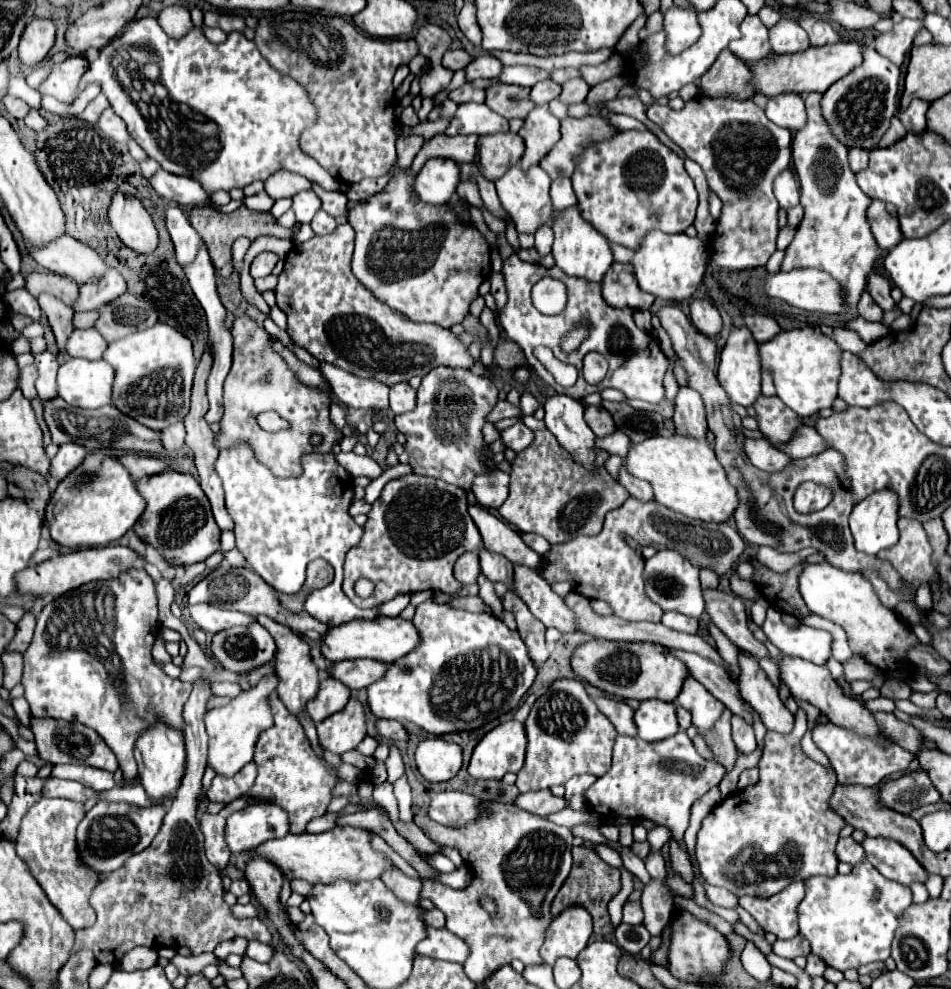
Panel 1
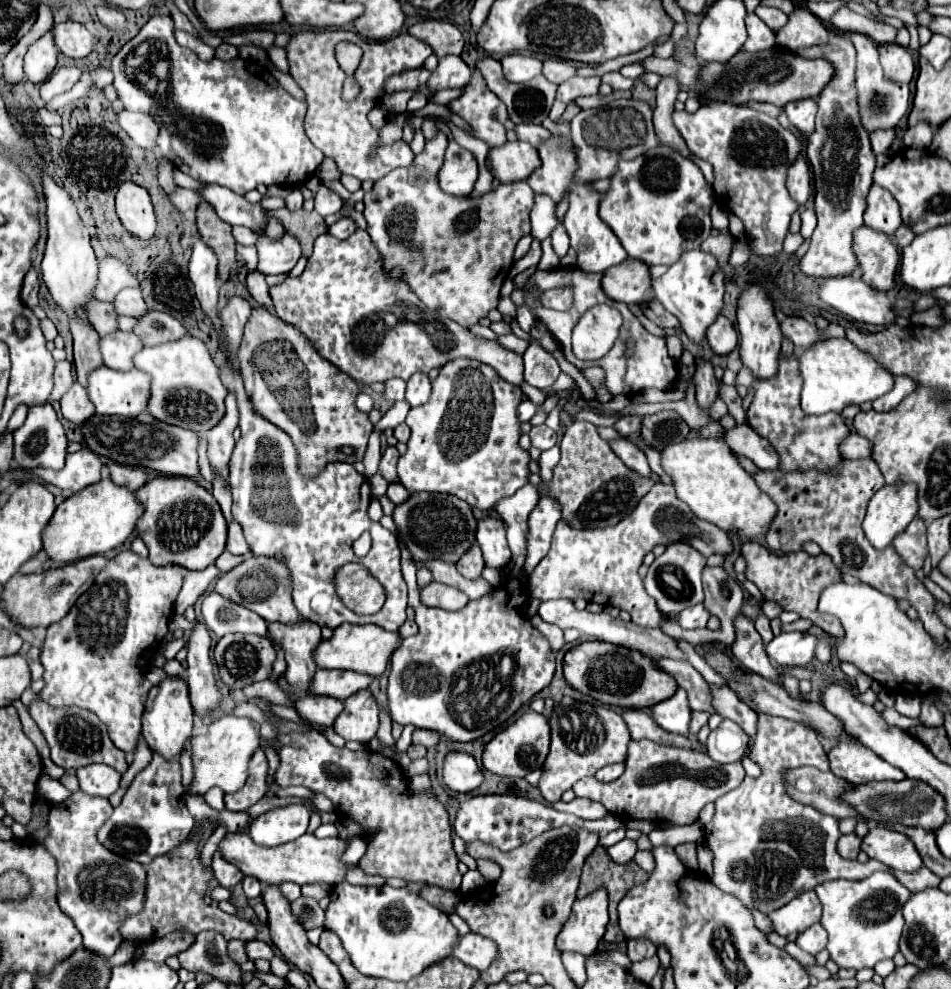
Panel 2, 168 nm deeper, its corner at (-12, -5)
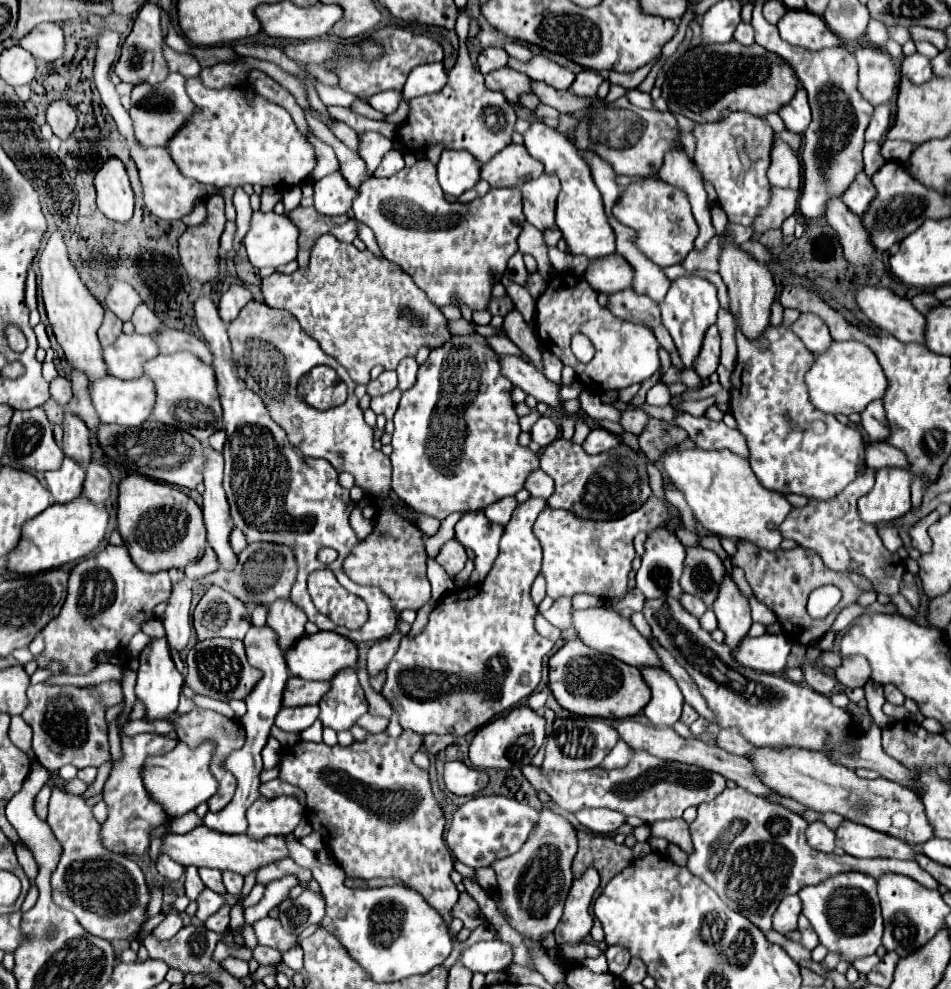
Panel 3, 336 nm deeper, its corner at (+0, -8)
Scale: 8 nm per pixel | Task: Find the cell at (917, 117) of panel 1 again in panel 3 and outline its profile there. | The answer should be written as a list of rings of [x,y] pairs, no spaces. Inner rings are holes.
[[[886,139],[882,143],[882,155],[884,155],[886,161],[904,163],[904,161],[910,159],[912,151],[914,151],[914,145],[908,143],[908,141],[890,141],[890,139]]]

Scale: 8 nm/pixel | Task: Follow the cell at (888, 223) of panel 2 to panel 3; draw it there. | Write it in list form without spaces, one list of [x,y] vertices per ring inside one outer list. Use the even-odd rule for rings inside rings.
[[[864,171],[860,173],[860,177],[856,177],[856,181],[848,187],[848,193],[844,193],[842,197],[848,209],[852,209],[852,213],[856,213],[858,217],[862,217],[868,211],[874,199],[876,199],[876,189]]]

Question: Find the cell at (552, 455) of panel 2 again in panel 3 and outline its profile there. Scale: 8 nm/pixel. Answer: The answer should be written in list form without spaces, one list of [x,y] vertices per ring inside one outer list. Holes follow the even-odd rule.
[[[530,497],[516,507],[512,521],[506,525],[500,539],[500,555],[496,557],[490,573],[480,585],[468,589],[456,589],[442,597],[428,617],[428,625],[416,637],[404,637],[396,655],[386,669],[386,683],[382,697],[390,703],[398,715],[402,729],[410,729],[418,735],[454,735],[466,737],[480,729],[498,713],[516,707],[522,699],[532,695],[540,683],[542,657],[552,649],[552,641],[540,637],[532,625],[538,609],[530,601],[530,587],[540,573],[542,549],[532,527],[538,515],[548,507],[542,497]]]

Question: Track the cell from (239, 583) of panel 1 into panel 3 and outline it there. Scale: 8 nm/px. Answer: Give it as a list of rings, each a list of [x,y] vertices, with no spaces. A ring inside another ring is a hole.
[[[264,543],[248,545],[246,555],[244,553],[238,555],[238,563],[232,571],[218,569],[208,575],[212,585],[220,585],[236,599],[240,599],[244,605],[252,603],[264,607],[270,607],[278,599],[288,599],[294,577],[296,577],[296,561],[292,557],[292,551],[284,545],[264,545]]]

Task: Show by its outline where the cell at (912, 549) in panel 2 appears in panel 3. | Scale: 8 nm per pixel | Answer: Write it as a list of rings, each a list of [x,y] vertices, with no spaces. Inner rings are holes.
[[[884,527],[884,529],[878,529],[878,535],[880,535],[880,539],[882,539],[882,543],[884,543],[886,549],[898,551],[898,549],[902,547],[902,541],[900,541],[900,537],[898,537],[896,527]]]

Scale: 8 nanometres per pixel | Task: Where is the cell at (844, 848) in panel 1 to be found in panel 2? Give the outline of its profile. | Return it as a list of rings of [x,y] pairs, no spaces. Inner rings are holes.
[[[842,834],[838,838],[838,852],[842,858],[856,858],[860,852],[860,838],[856,834]]]

